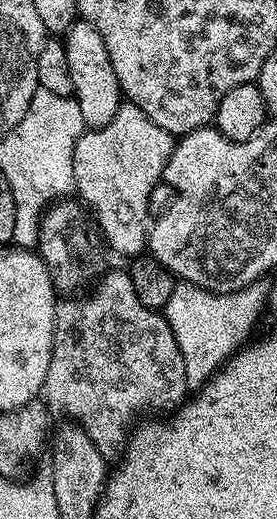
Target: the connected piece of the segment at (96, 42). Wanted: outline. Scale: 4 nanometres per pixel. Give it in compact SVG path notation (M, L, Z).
M81 18L75 20L73 26L64 33L64 43L68 74L72 74L72 95L80 106L80 114L84 114L87 129L103 128L105 124L112 122L112 118L116 118L116 110L124 102L116 70L112 70L112 58L108 58L108 46L104 46L100 30Z

